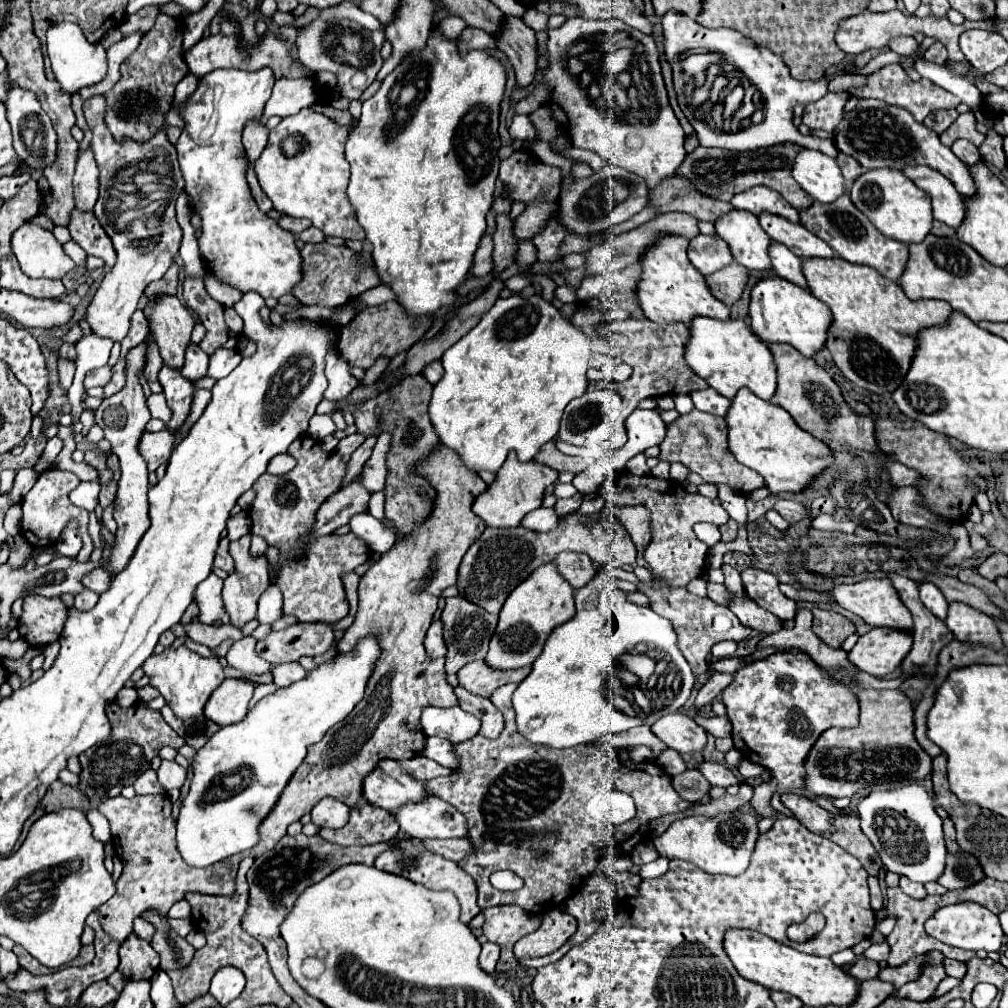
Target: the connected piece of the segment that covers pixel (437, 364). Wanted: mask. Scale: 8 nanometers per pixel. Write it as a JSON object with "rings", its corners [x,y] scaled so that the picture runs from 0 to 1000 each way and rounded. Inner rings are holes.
{"rings":[[[432,357],[428,359],[424,365],[422,365],[422,373],[428,381],[434,381],[436,373],[439,373],[439,363],[438,363],[438,357]]]}

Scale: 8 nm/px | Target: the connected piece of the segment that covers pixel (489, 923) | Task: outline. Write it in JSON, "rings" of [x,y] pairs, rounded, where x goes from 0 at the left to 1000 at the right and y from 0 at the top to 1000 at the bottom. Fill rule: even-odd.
{"rings":[[[511,897],[481,901],[481,903],[477,903],[477,907],[481,909],[479,927],[483,929],[485,935],[495,937],[495,940],[497,940],[493,964],[509,962],[513,958],[513,952],[509,948],[509,937],[517,929],[531,925],[537,917],[537,911],[521,905],[519,901],[515,901]],[[509,952],[511,952],[511,956],[509,956]]]}

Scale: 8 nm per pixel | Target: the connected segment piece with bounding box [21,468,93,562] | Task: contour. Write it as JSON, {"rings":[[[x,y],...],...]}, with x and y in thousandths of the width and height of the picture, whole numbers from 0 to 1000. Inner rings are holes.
{"rings":[[[49,464],[45,468],[41,468],[41,472],[37,474],[35,482],[23,492],[23,516],[21,516],[21,528],[25,532],[25,536],[31,542],[49,542],[53,540],[61,528],[64,526],[64,522],[70,516],[78,518],[78,532],[82,536],[82,546],[78,546],[76,556],[78,558],[86,558],[88,550],[92,548],[92,538],[86,530],[86,518],[88,518],[88,508],[74,502],[68,496],[68,488],[72,487],[79,479],[78,474],[66,466],[59,466],[59,464]]]}

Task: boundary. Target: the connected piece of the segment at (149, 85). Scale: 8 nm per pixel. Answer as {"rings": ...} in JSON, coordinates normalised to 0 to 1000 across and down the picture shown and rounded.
{"rings":[[[158,12],[154,26],[142,36],[138,48],[120,63],[120,79],[104,93],[104,123],[116,139],[148,139],[162,127],[162,113],[170,107],[176,81],[188,71],[180,56],[182,52],[182,20]]]}

